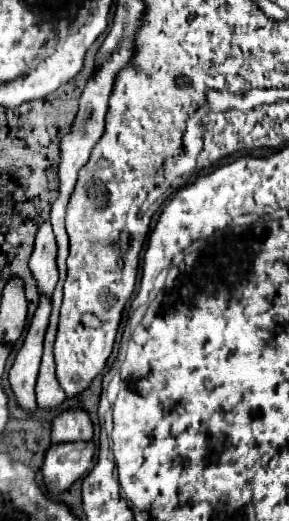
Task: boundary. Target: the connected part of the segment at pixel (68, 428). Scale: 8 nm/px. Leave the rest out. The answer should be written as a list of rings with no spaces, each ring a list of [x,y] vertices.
[[[82,409],[64,411],[52,423],[52,443],[90,441],[92,435],[94,435],[94,427],[90,415]]]

